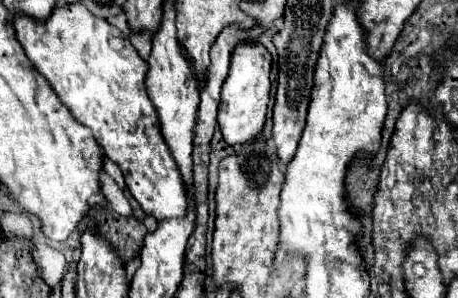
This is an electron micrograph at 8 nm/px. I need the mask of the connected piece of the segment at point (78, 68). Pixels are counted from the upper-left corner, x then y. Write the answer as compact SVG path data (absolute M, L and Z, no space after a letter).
M81 4L55 6L51 16L45 20L35 20L23 14L15 16L15 20L17 20L17 28L15 28L17 40L21 42L25 54L29 56L33 66L49 80L51 88L65 102L65 106L71 110L75 120L91 128L105 156L111 158L121 168L125 176L125 184L131 196L141 204L143 212L153 214L157 220L163 220L169 216L185 216L185 210L187 210L185 184L181 182L171 150L167 148L161 136L157 110L147 96L147 86L145 86L147 62L137 54L129 38L125 38L107 20L93 16Z

